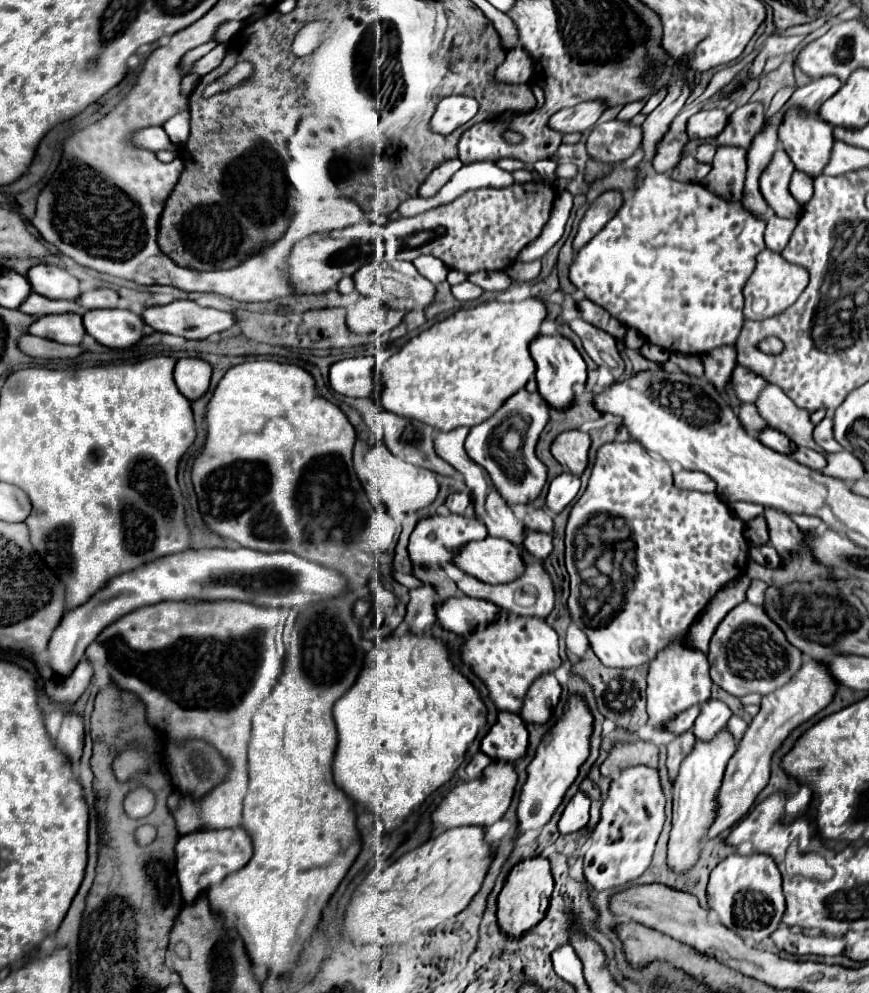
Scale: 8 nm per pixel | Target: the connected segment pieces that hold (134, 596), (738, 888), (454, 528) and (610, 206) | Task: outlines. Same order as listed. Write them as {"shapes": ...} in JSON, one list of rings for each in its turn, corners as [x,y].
{"shapes":[[[[213,548],[185,550],[179,554],[157,558],[141,568],[111,578],[91,600],[65,612],[49,642],[49,664],[59,676],[67,676],[87,646],[121,616],[165,600],[241,600],[265,608],[311,606],[323,600],[341,596],[347,590],[347,580],[321,564],[305,560],[293,552],[257,552],[249,548]]],[[[731,854],[711,872],[707,902],[725,928],[733,930],[747,942],[759,944],[779,928],[781,916],[785,912],[781,872],[769,854]]],[[[449,514],[449,516],[427,516],[417,522],[411,538],[409,538],[409,556],[413,562],[419,562],[423,566],[441,566],[445,562],[451,562],[451,556],[459,550],[459,544],[463,546],[465,542],[471,540],[483,540],[487,536],[485,524],[477,520],[475,516],[467,516],[467,520],[459,514]]],[[[609,190],[609,192],[603,192],[595,202],[593,206],[585,212],[581,224],[579,224],[579,230],[577,230],[577,236],[573,240],[573,252],[577,254],[597,232],[603,230],[603,226],[619,212],[623,204],[623,194],[617,192],[617,190]]]]}

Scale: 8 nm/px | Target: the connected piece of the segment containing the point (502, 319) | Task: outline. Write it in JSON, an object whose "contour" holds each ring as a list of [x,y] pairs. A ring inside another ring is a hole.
{"contour":[[[527,298],[523,302],[487,302],[469,310],[457,310],[449,318],[411,338],[385,364],[377,366],[381,376],[381,408],[395,412],[397,416],[415,418],[441,432],[481,424],[499,410],[509,396],[525,388],[527,380],[533,376],[535,362],[529,354],[529,342],[539,334],[539,326],[545,316],[545,304],[537,298]]]}

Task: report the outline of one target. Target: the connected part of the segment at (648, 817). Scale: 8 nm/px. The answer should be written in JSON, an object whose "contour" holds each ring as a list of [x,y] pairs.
{"contour":[[[625,768],[607,792],[601,806],[601,820],[591,834],[591,844],[585,850],[585,878],[593,890],[619,888],[637,880],[651,864],[655,842],[665,822],[665,796],[657,770],[653,768]]]}

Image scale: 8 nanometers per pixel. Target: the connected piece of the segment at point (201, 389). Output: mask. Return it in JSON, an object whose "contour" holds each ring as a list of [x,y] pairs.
{"contour":[[[181,358],[175,364],[173,378],[175,378],[179,392],[187,400],[193,402],[193,400],[201,398],[209,388],[211,364],[201,360],[201,358]]]}

